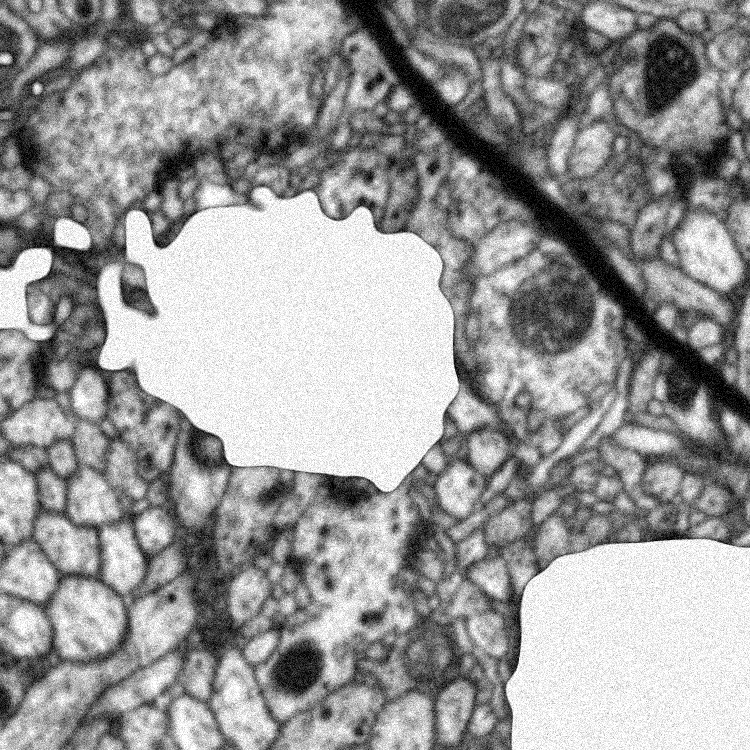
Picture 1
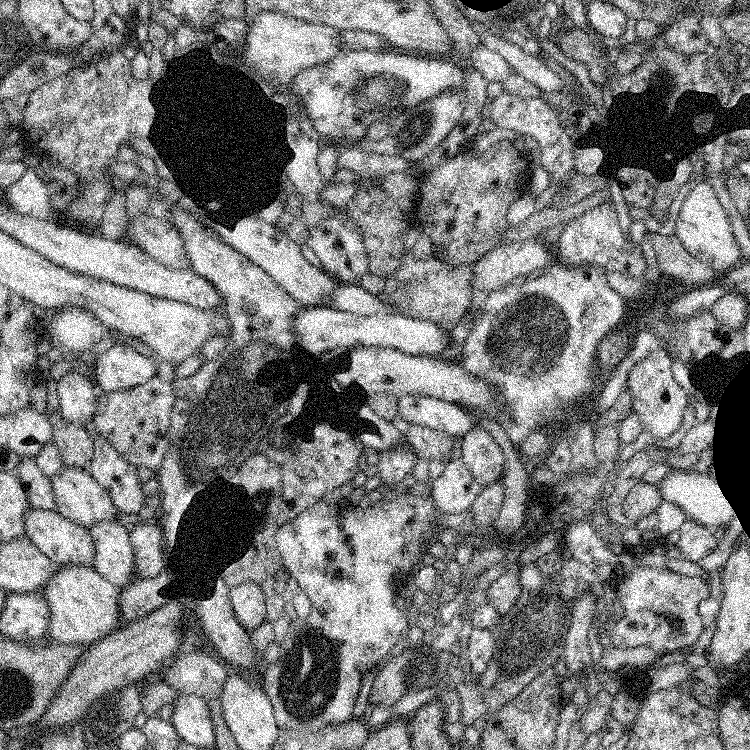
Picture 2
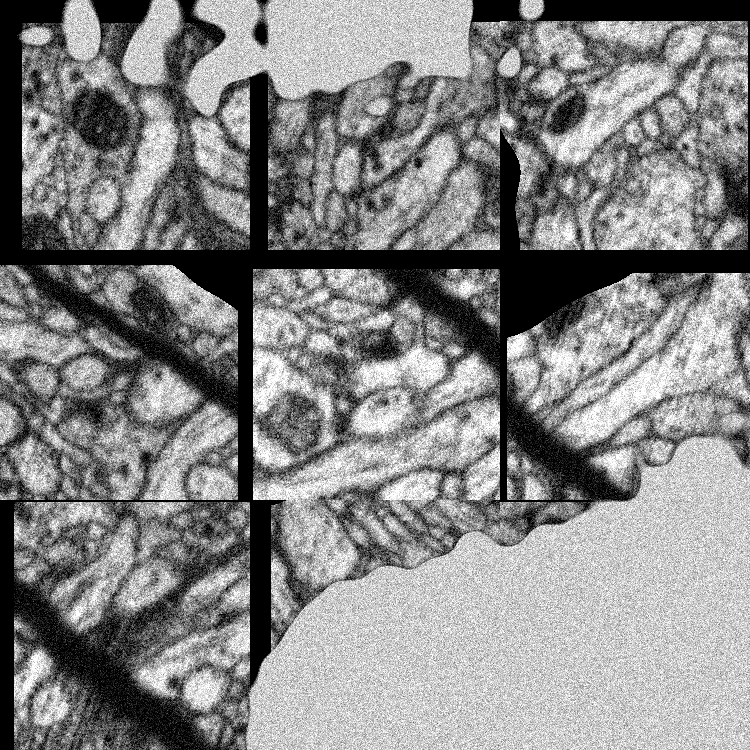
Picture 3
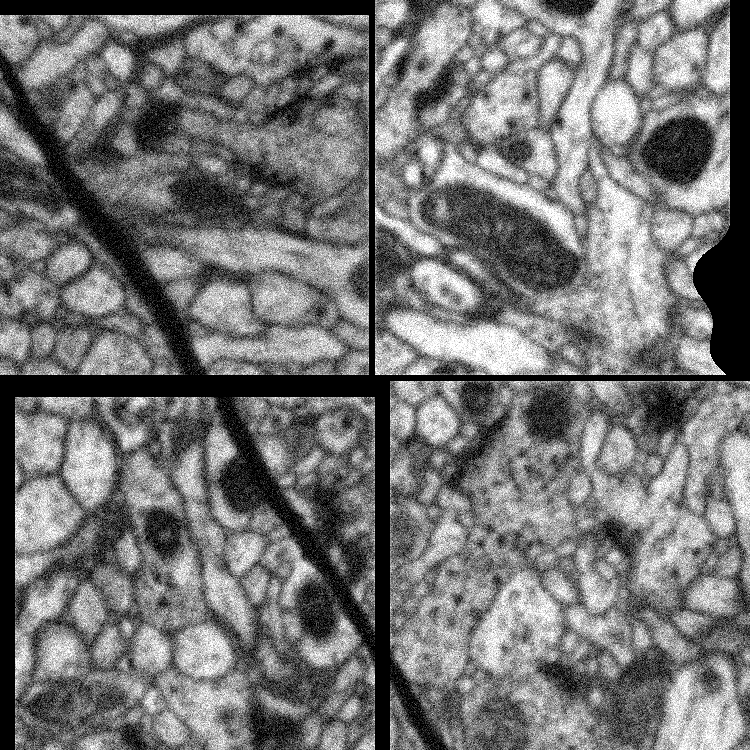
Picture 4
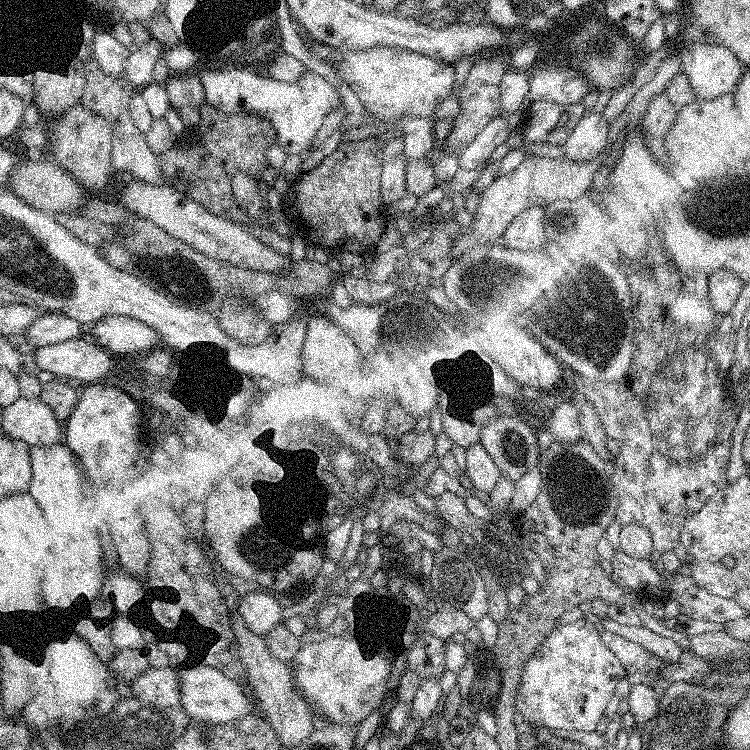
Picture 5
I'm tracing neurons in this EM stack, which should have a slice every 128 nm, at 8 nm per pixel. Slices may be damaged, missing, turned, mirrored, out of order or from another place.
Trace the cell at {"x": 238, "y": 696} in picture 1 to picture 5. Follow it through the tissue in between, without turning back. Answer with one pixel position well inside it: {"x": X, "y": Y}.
{"x": 210, "y": 697}

